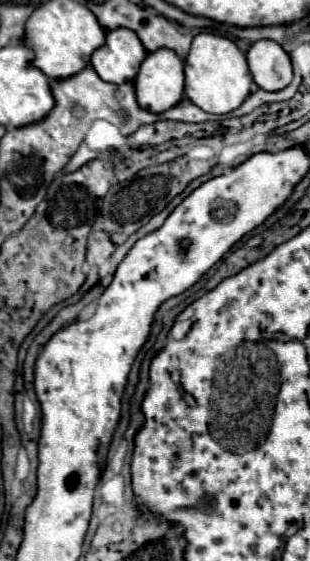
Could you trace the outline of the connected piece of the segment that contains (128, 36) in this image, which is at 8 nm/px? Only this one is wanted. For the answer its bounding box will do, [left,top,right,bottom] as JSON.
[91,30,147,84]

